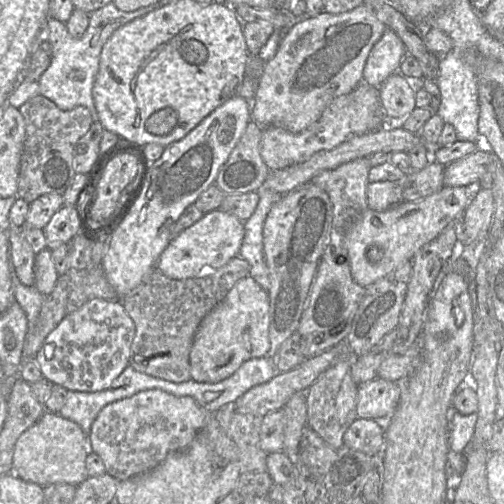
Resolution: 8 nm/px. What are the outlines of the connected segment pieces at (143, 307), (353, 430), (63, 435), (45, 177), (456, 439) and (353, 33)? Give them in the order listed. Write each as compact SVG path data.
M239 255L220 268L187 279L172 279L158 268L152 268L138 286L119 299L135 325L129 365L139 372L171 382L191 379L190 351L202 319L249 272L249 263Z
M356 418L344 433L343 445L370 456L382 454L384 432L380 421Z
M46 411L17 439L13 448L12 473L42 487L54 483L78 486L89 477L85 467L89 452L87 434L77 423Z
M37 95L19 107L26 126L21 156L17 197L29 204L47 193L63 194L76 172L73 167L74 146L92 124L90 111L83 106L71 110L59 109L51 100Z
M450 407L446 416L449 450L456 454L463 454L475 431L475 425L478 420L477 412L470 415L462 415L453 407Z
M365 4L341 14L323 11L294 25L282 38L275 57L265 64L254 99L250 102L251 120L261 127L274 126L291 133L309 128L337 97L350 93L363 81L370 51L387 29Z

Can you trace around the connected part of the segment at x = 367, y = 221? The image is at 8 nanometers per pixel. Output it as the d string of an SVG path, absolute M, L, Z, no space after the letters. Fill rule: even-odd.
M444 186L439 192L420 201L402 202L385 211L374 211L368 208L360 217L350 224L345 232L344 245L354 281L358 285L367 288L374 282L393 272L405 262L412 262L414 255L421 247L438 237L450 223L462 217L471 200L471 195L472 193L469 187ZM372 247L376 247L380 250L380 256L374 256L374 259L376 260L374 262L368 257L368 252Z

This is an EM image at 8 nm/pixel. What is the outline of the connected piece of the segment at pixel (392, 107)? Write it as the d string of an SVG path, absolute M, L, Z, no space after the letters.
M399 71L380 85L380 101L388 120L405 119L416 108L417 85L418 82L407 79Z

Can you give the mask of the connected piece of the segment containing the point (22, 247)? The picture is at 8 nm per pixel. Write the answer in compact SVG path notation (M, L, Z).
M10 225L7 232L10 244L10 258L18 279L26 286L34 285L36 253L22 235L21 227Z

